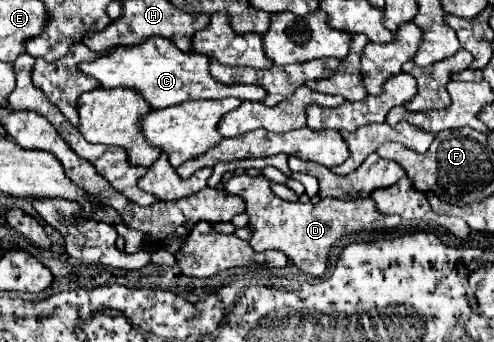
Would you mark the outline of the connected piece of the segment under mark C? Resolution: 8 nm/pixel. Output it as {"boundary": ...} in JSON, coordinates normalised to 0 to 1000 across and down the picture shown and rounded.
{"boundary":[[[312,105],[275,135],[239,135],[219,170],[198,170],[190,181],[166,181],[162,205],[194,228],[211,257],[271,257],[279,263],[308,316],[340,316],[385,292],[437,292],[437,287],[486,287],[486,292],[522,292],[538,287],[538,263],[522,251],[486,251],[486,246],[445,246],[425,216],[425,175],[413,158],[372,158],[336,111]]]}

